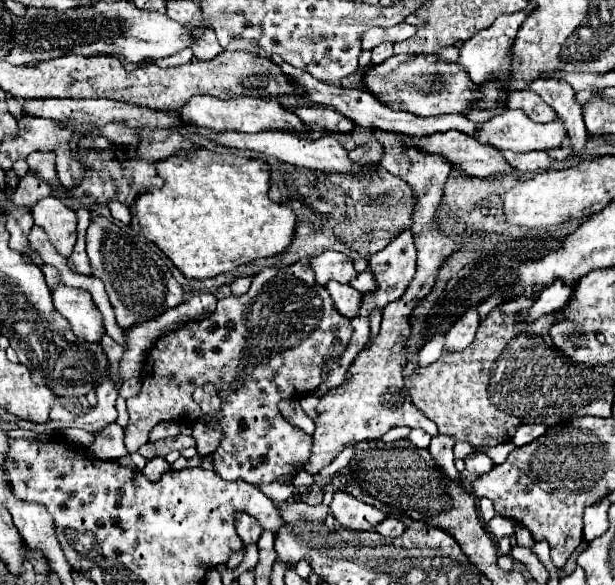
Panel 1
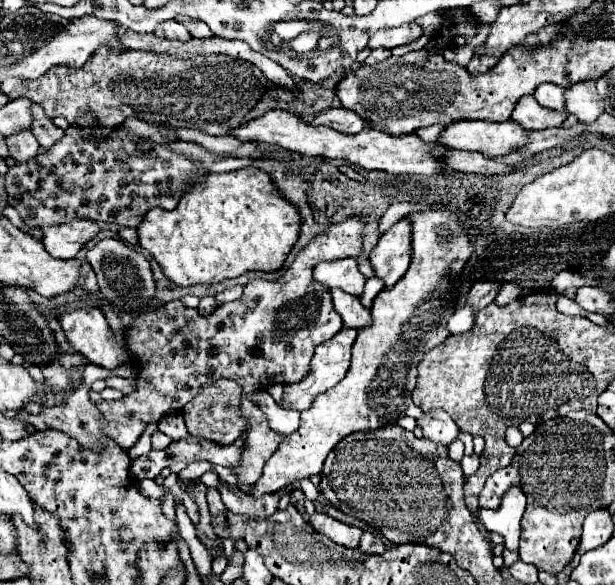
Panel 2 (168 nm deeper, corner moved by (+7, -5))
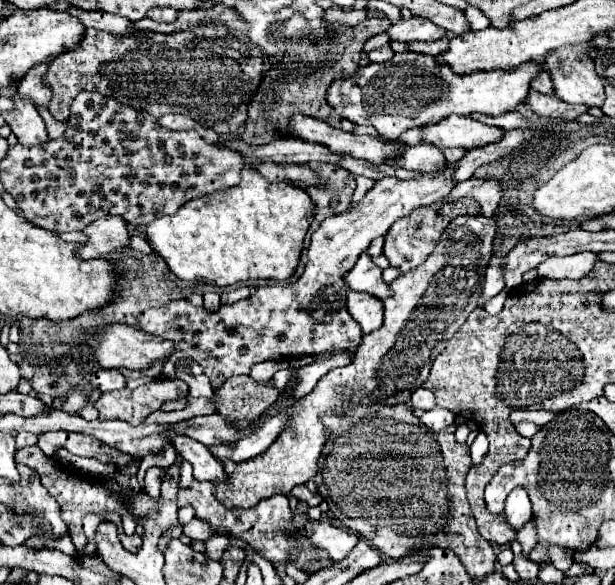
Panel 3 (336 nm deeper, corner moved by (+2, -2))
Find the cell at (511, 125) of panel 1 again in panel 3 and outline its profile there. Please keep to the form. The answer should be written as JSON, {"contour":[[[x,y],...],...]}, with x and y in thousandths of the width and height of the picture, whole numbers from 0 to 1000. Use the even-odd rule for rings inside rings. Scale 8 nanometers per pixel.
{"contour":[[[730,197],[727,203],[691,214],[685,224],[685,244],[704,244],[714,255],[724,251],[750,251],[750,255],[776,255],[792,244],[805,244],[821,231],[811,217],[785,214],[766,200]]]}

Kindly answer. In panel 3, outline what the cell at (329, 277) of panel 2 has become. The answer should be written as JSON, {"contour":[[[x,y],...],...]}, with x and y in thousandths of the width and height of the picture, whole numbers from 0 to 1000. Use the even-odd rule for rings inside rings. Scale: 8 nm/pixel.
{"contour":[[[590,432],[580,443],[577,456],[561,470],[561,484],[574,497],[590,497],[590,501],[610,504],[616,511],[629,511],[639,504],[639,497],[620,474],[620,456],[613,456],[597,432]]]}

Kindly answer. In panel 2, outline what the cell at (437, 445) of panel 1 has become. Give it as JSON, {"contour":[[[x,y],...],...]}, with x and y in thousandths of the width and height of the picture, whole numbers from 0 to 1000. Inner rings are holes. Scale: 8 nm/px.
{"contour":[[[706,701],[702,708],[689,708],[683,715],[680,728],[686,732],[693,752],[699,752],[706,759],[715,759],[715,762],[732,762],[748,742],[741,721],[715,701]]]}

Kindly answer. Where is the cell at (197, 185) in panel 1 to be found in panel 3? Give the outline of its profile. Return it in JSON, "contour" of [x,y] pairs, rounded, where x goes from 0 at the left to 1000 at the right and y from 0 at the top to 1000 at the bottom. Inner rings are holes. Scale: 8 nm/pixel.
{"contour":[[[398,289],[385,320],[320,337],[301,347],[301,354],[294,354],[294,361],[288,361],[285,368],[259,371],[242,381],[239,405],[249,429],[259,432],[268,450],[275,450],[275,460],[301,480],[330,480],[353,491],[372,491],[405,477],[467,480],[486,453],[493,409],[509,378],[509,364],[512,347],[493,320],[467,309],[437,313],[418,292]]]}

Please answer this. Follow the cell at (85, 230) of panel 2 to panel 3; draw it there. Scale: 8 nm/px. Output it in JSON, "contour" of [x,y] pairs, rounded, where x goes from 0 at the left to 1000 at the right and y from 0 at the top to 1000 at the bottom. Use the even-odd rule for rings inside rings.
{"contour":[[[197,371],[158,374],[135,398],[145,405],[145,412],[135,415],[135,422],[128,426],[132,443],[171,439],[171,436],[184,432],[184,426],[193,429],[193,426],[207,422],[210,409],[213,409],[210,388]]]}

